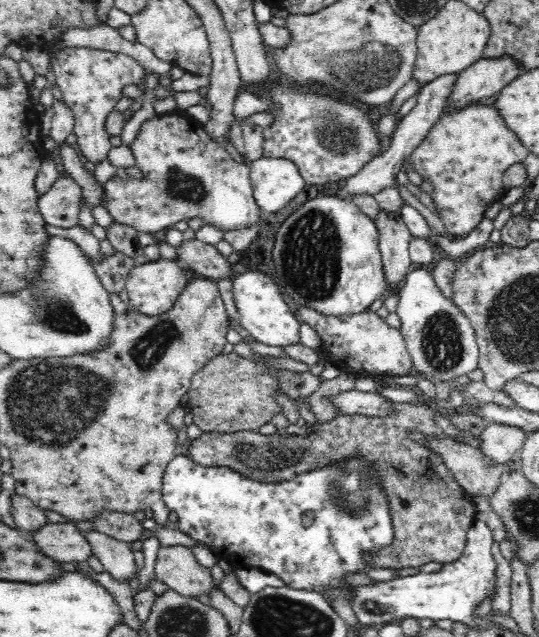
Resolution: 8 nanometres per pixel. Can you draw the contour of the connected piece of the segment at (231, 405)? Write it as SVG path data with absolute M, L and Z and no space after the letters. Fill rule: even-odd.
M223 352L210 359L191 379L186 409L191 413L193 423L203 432L235 433L237 431L258 431L262 425L272 421L283 408L277 402L277 391L281 389L279 380L273 376L277 369L265 362L247 359L237 354Z

